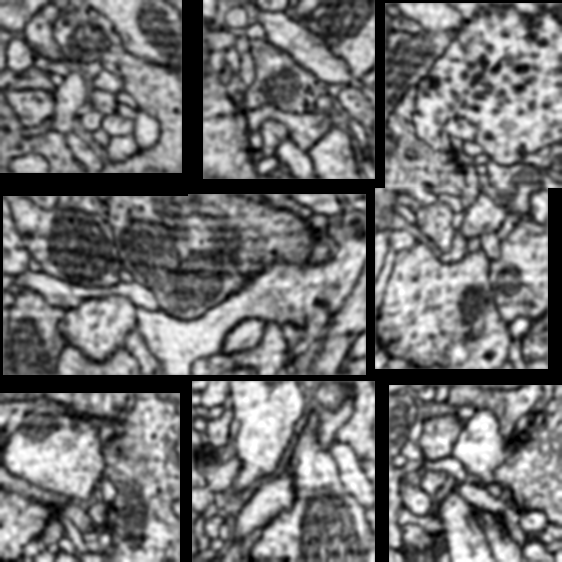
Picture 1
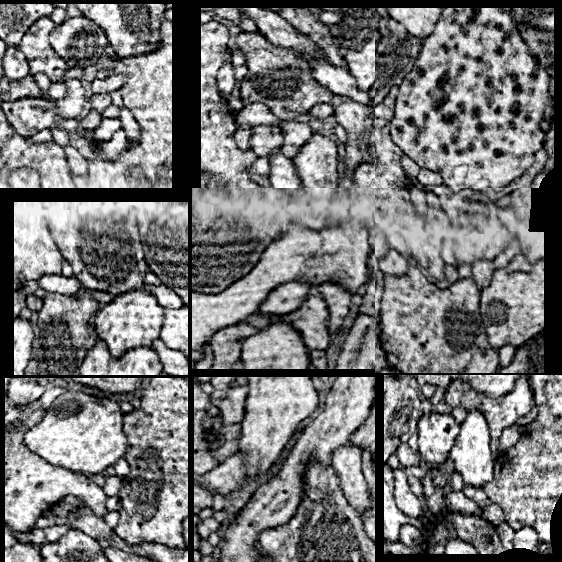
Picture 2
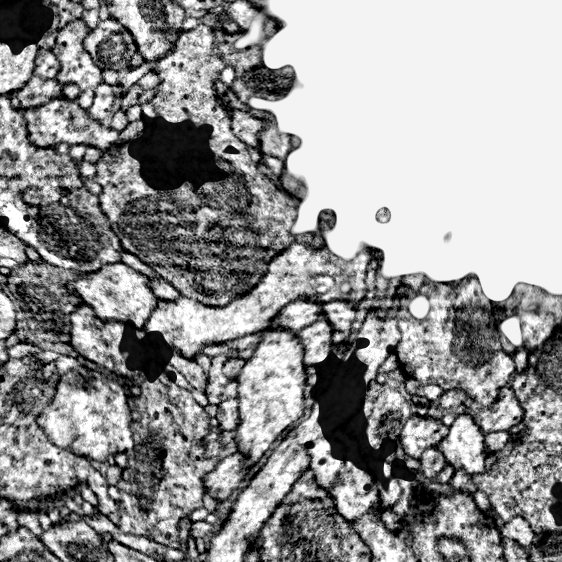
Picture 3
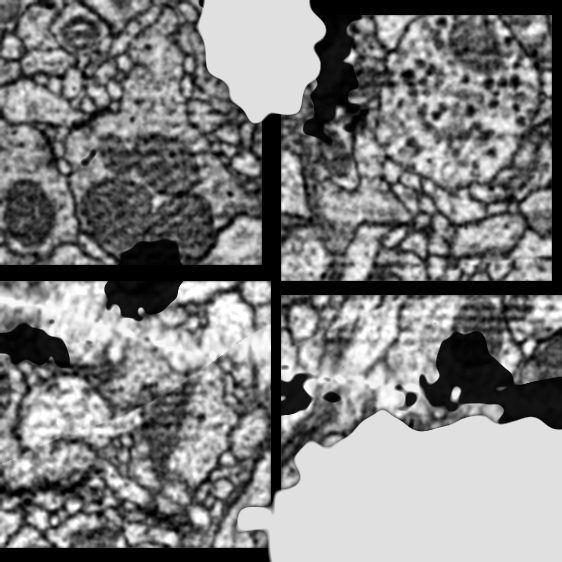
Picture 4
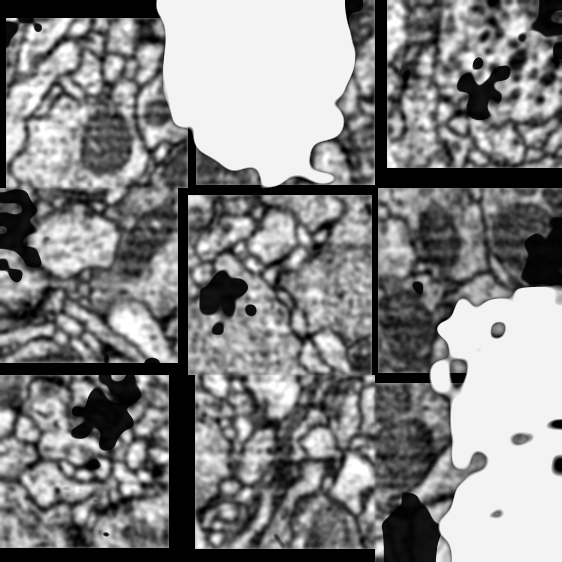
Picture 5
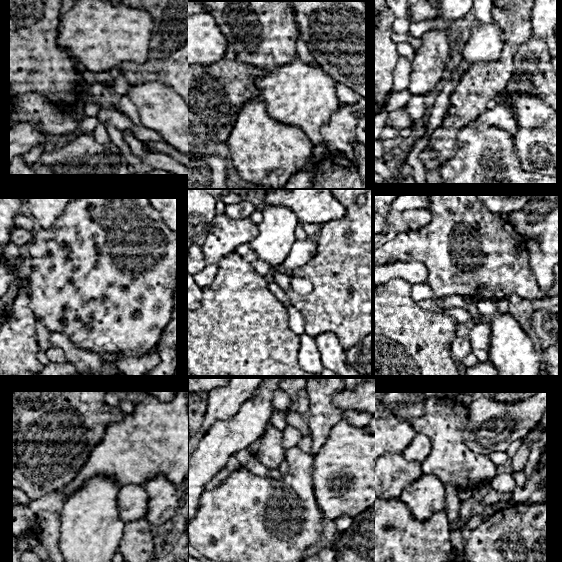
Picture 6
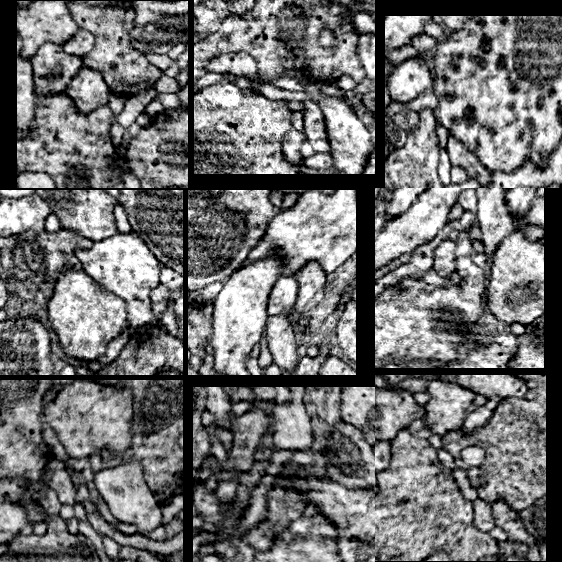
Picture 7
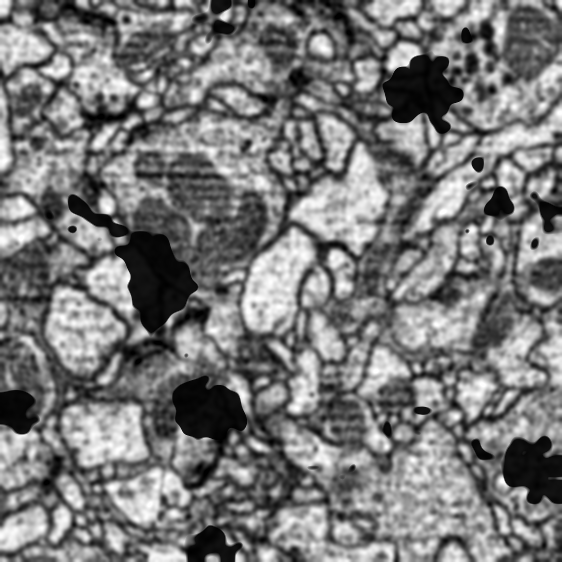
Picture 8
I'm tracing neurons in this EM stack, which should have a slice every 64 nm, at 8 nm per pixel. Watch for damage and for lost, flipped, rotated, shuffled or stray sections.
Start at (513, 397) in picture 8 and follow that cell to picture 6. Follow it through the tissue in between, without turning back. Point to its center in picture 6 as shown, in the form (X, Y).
(302, 251)

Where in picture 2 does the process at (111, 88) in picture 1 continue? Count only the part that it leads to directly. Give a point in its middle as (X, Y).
(112, 84)

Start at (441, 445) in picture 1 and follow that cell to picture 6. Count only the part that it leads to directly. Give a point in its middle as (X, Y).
(226, 234)

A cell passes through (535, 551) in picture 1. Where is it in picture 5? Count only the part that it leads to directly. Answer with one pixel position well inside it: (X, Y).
(309, 359)

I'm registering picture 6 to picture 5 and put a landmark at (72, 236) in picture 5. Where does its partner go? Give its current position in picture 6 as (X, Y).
(96, 29)

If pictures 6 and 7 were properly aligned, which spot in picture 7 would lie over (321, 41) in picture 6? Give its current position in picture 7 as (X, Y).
(143, 223)

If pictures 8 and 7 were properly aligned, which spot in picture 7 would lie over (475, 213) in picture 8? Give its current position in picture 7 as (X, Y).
(455, 230)

